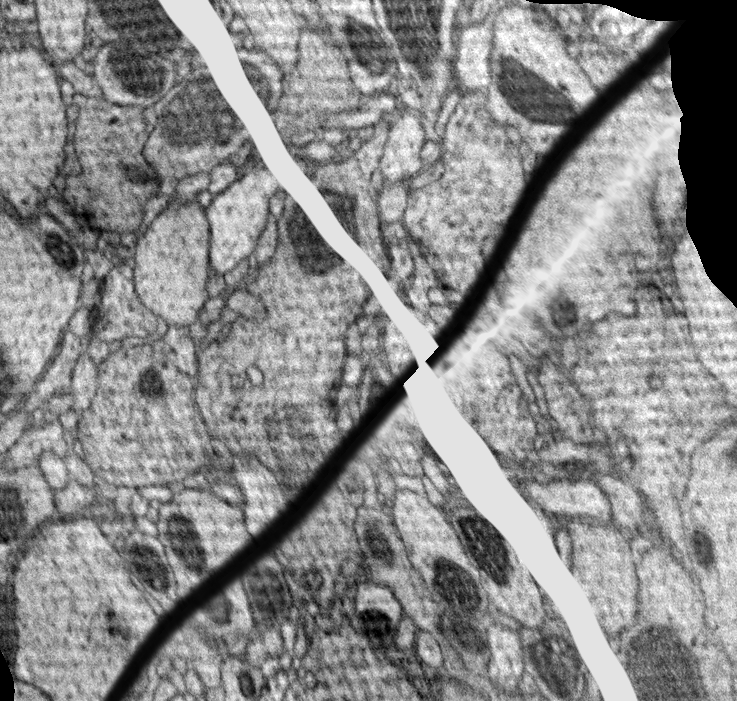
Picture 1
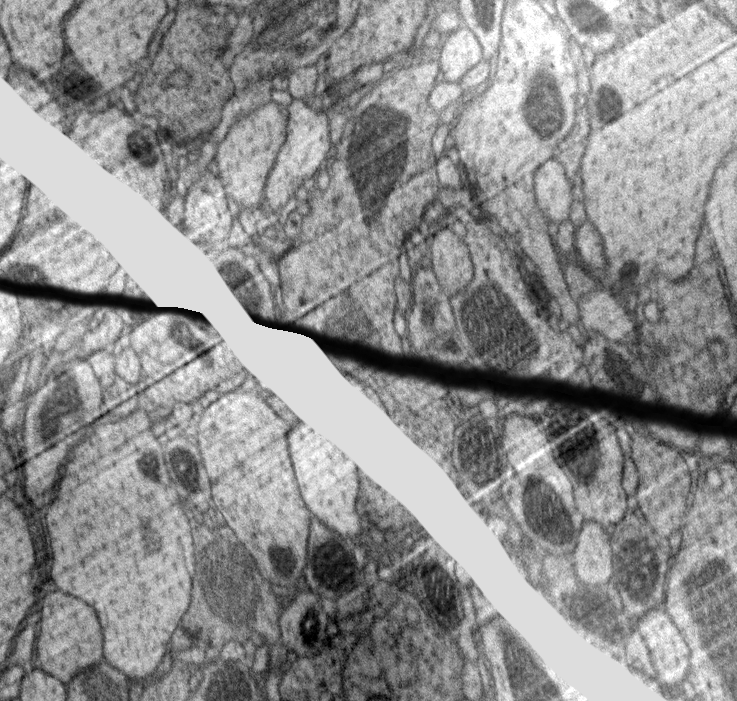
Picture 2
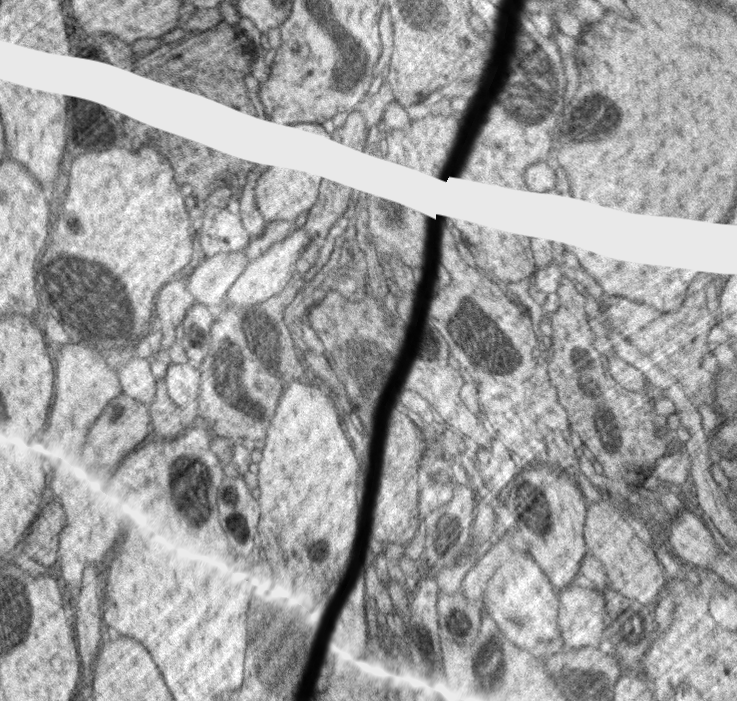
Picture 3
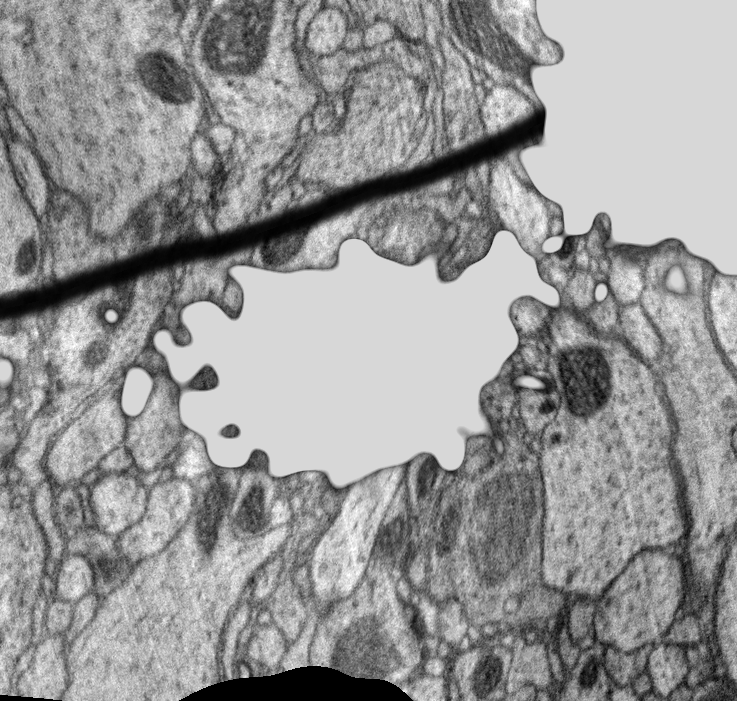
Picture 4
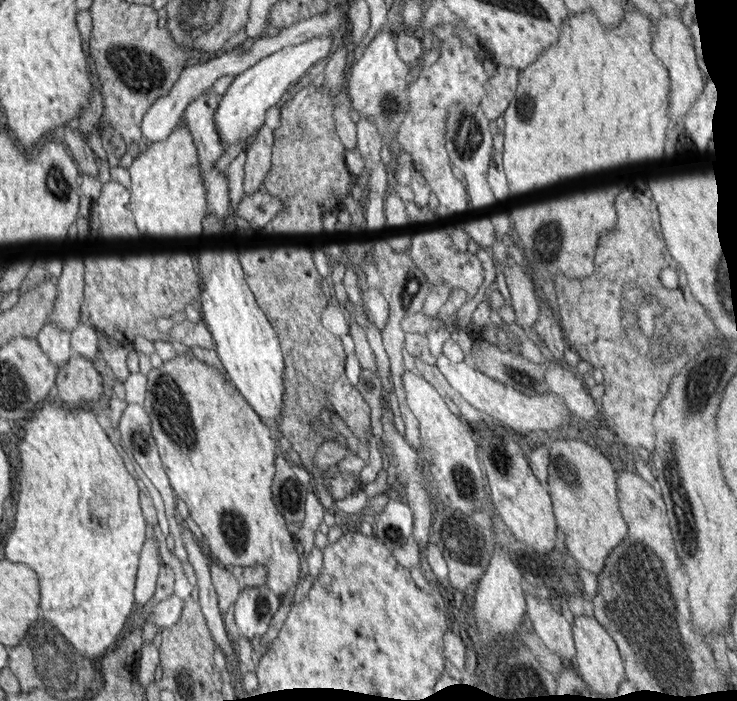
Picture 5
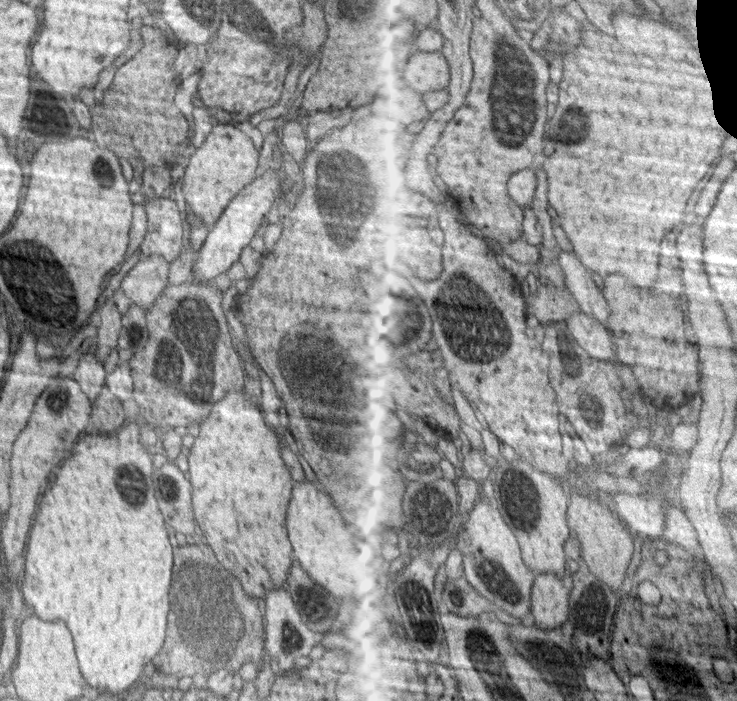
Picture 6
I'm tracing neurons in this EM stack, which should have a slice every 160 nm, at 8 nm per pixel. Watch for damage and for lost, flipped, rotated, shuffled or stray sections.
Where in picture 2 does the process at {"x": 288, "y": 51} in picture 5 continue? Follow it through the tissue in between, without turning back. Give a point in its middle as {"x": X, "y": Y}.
{"x": 309, "y": 141}

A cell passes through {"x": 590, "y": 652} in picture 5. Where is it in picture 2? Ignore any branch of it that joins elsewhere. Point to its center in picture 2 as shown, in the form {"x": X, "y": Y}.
{"x": 670, "y": 654}

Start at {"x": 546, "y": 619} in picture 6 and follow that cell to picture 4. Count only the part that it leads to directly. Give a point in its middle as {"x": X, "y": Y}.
{"x": 118, "y": 500}

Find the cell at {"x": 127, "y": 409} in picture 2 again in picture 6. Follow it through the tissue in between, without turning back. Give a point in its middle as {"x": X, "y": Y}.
{"x": 108, "y": 414}

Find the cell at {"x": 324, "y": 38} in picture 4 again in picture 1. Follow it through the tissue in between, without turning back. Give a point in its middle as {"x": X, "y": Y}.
{"x": 401, "y": 162}

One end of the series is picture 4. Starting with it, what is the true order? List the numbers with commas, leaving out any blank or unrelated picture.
4, 3, 6, 2, 1, 5

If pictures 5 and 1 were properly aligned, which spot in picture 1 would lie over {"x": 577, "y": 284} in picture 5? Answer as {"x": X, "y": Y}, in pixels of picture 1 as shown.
{"x": 590, "y": 373}

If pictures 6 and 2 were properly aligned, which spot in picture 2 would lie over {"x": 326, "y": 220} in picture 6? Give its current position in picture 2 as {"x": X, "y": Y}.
{"x": 365, "y": 188}

